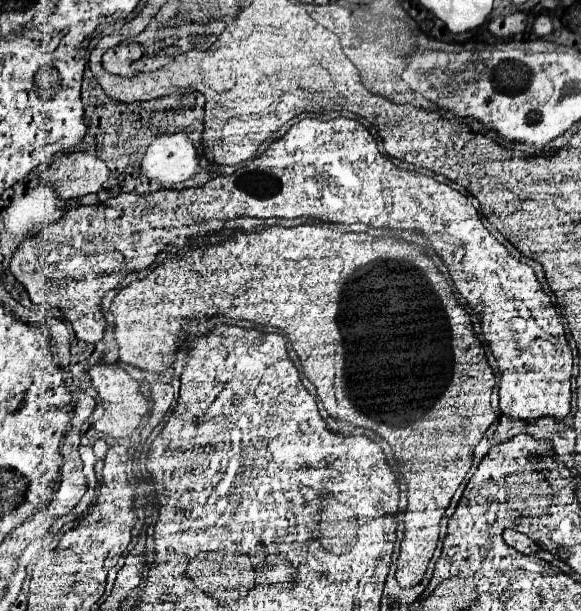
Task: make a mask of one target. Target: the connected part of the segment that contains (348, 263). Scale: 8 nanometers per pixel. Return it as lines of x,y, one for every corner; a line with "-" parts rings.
302,224
296,228
282,228
282,226
272,226
268,230
258,230
258,232
236,232
230,240
218,244
218,246
208,246
208,248
196,248
188,250
182,254
168,254
168,260
160,264
158,268
150,270
148,278
140,282
132,282
128,288
120,290
120,294
112,302
112,316
116,322
116,342
120,346
120,360
126,364
132,364
140,370
160,374
166,368
172,366
176,360
178,348
184,344
186,336
186,326
190,326
190,320
196,322
206,322
212,316
228,316
234,320
250,320
260,326
276,326
280,328
292,342
298,358
302,360
302,370
304,376
316,386
318,398
328,410
328,414
336,420
348,422
352,426
362,426
372,430
382,438
382,428
386,426
402,426
408,428
408,424
416,424
428,408
438,404
444,398
444,392
448,392
448,384
454,376
464,376
468,372
468,392
472,392
472,376
484,376
484,380
494,380
494,370
486,360
486,352
482,352
482,340
476,338
476,332
472,330
472,320
466,308
460,306
460,302
454,296
454,290
450,288
446,276
436,268
434,262
420,262
426,258
428,252
420,244
414,242
404,242
394,236
370,236
366,232
344,232
338,226
328,226
328,224

